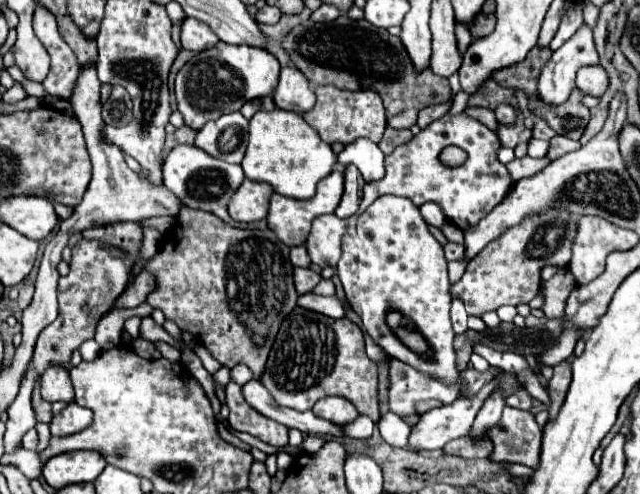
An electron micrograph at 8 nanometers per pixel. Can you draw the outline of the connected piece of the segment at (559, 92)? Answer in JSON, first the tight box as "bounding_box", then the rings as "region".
{"bounding_box":[540,24,598,104],"region":[[[582,24],[576,34],[566,40],[550,58],[546,64],[546,70],[540,74],[540,96],[548,104],[562,104],[568,100],[576,72],[582,66],[598,64],[598,52],[594,48],[592,28],[588,24]]]}

